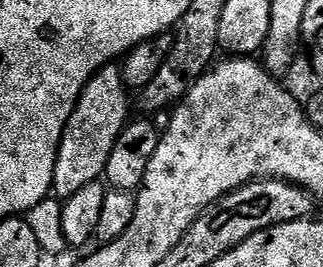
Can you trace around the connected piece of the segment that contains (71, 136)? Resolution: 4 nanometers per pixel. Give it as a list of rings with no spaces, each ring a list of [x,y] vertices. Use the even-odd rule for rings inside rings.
[[[118,64],[106,65],[91,76],[81,91],[73,115],[63,128],[63,138],[59,140],[59,154],[51,184],[56,198],[66,199],[77,195],[81,187],[89,187],[89,183],[100,180],[106,174],[109,151],[113,151],[113,143],[117,143],[121,131],[129,124],[127,96],[129,90]]]

